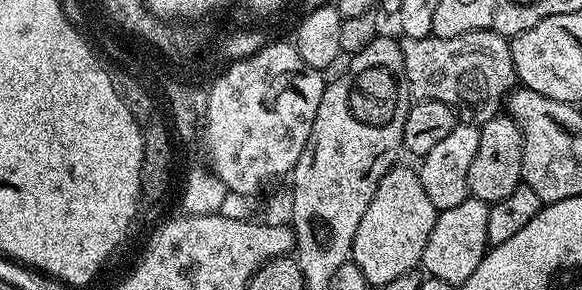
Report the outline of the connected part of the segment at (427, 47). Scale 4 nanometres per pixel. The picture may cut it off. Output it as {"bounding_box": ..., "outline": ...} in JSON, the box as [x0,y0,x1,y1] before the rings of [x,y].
{"bounding_box":[399,31,517,120],"outline":[[[471,31],[462,33],[458,37],[438,37],[429,35],[426,39],[399,40],[402,49],[402,61],[406,65],[408,87],[412,90],[413,100],[433,99],[459,105],[461,108],[473,107],[476,110],[477,120],[493,119],[501,114],[508,94],[517,86],[516,70],[512,60],[512,45],[505,36],[493,31]]]}

